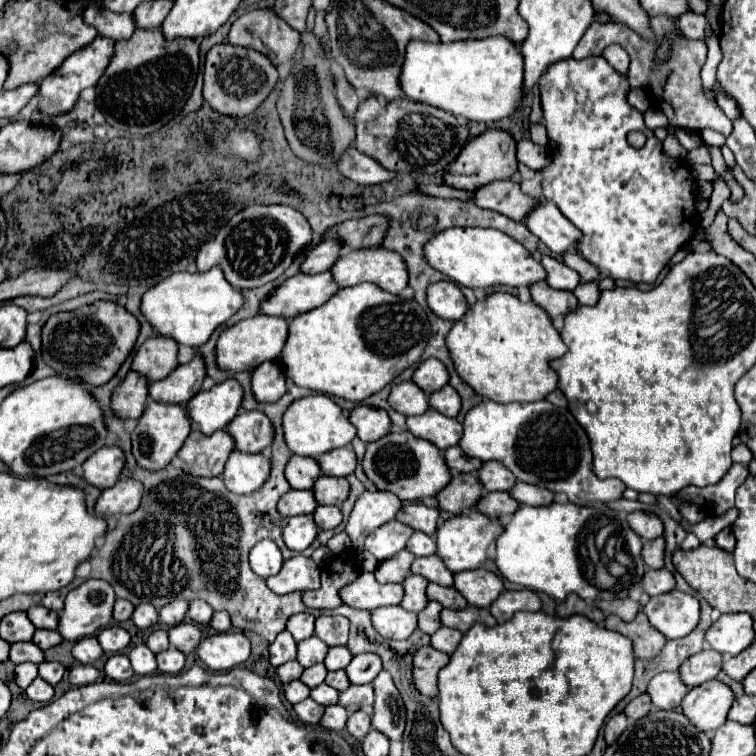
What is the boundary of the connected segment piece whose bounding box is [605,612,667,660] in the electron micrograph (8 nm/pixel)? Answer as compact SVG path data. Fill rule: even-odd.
M639 612L635 616L635 620L631 622L623 622L617 616L607 616L605 620L605 628L609 630L617 630L623 636L633 640L633 652L637 658L653 658L661 652L663 644L667 642L665 636L661 636L661 632L657 632L655 628L651 628L647 616L643 612Z

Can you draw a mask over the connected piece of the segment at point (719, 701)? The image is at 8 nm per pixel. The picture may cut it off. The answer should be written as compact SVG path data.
M709 680L695 688L689 688L681 700L683 714L701 730L713 732L727 720L727 712L733 704L733 692L719 680Z

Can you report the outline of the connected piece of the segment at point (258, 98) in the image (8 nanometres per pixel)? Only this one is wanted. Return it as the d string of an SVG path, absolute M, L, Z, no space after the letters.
M229 42L217 44L207 52L205 72L203 72L203 98L211 104L213 110L227 116L245 116L251 114L275 88L277 68L251 48L237 48Z

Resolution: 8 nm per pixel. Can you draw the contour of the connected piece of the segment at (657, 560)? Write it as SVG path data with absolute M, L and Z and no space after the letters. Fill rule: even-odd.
M655 538L655 540L645 540L641 556L649 568L663 568L663 550L665 550L665 540Z

